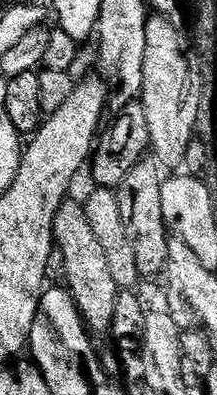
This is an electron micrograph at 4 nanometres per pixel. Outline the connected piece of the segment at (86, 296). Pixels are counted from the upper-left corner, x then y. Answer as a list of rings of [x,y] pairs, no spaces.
[[[66,202],[59,206],[53,223],[53,242],[56,251],[59,253],[59,260],[61,256],[61,264],[65,267],[66,281],[64,280],[64,283],[73,296],[79,314],[85,319],[86,327],[95,334],[98,334],[97,332],[108,333],[113,326],[115,302],[119,290],[115,286],[115,278],[111,274],[111,270],[107,270],[107,257],[103,251],[103,245],[99,243],[99,238],[95,238],[95,230],[91,230],[91,222],[87,222],[84,203]]]

